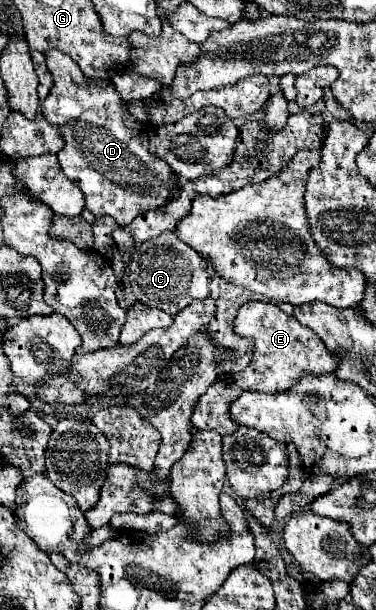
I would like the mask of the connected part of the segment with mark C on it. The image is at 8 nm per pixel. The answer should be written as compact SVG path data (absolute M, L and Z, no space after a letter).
M173 232L137 244L129 262L129 282L139 302L159 308L167 314L177 314L195 298L203 300L209 296L207 262L197 250L191 250L191 246L181 242Z

